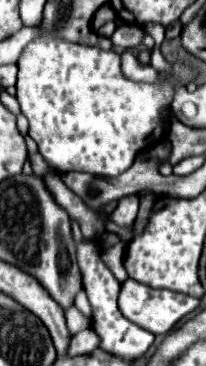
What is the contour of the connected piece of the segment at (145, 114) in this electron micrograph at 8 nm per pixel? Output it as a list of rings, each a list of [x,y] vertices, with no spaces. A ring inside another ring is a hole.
[[[42,31],[22,51],[16,87],[16,99],[30,123],[28,135],[38,143],[38,151],[52,171],[84,171],[102,177],[118,177],[134,163],[140,150],[150,150],[158,143],[150,137],[163,137],[167,125],[162,113],[171,105],[176,89],[174,81],[164,73],[160,73],[160,81],[156,83],[134,83],[122,75],[118,53],[68,43],[50,31]]]

